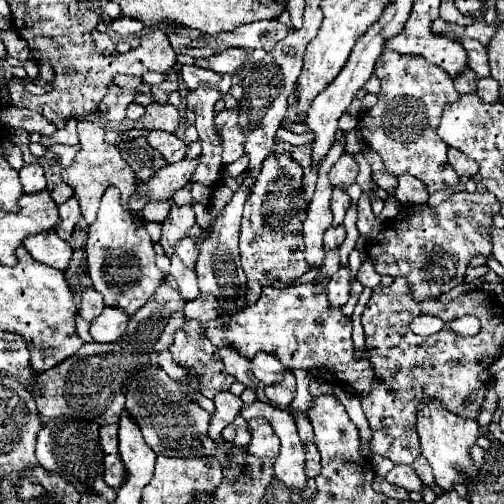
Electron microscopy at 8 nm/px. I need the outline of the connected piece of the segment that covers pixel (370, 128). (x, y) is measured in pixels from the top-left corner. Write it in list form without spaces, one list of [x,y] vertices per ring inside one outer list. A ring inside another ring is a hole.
[[[390,49],[376,61],[374,75],[380,79],[382,91],[378,93],[378,103],[358,115],[356,127],[362,139],[382,157],[390,175],[414,175],[430,193],[456,187],[460,179],[446,163],[446,143],[436,135],[444,107],[460,99],[452,77],[420,55],[402,55]]]

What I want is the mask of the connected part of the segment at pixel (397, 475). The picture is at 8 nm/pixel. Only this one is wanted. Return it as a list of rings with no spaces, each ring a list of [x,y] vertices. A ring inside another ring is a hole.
[[[396,465],[388,475],[386,475],[386,481],[396,485],[396,487],[402,487],[406,491],[422,491],[422,481],[420,477],[414,473],[414,469],[410,465]]]

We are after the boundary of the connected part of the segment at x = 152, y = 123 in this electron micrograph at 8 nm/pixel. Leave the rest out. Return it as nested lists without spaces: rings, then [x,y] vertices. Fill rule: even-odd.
[[[150,103],[146,105],[144,115],[134,121],[136,129],[148,129],[148,131],[168,131],[168,133],[176,133],[180,125],[180,111],[166,103],[166,105],[158,105],[158,103]]]

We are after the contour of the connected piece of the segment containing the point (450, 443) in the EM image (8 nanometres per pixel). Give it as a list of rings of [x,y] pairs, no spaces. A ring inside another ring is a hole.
[[[424,399],[418,407],[420,409],[418,409],[416,427],[418,427],[418,435],[420,435],[420,443],[422,443],[422,455],[430,461],[436,483],[444,489],[454,489],[456,483],[464,483],[464,475],[460,475],[454,469],[454,463],[464,467],[464,471],[468,471],[468,475],[472,475],[472,471],[476,471],[472,457],[468,453],[468,447],[472,447],[476,443],[478,421],[466,419],[466,417],[460,417],[460,415],[448,411],[444,407],[444,403],[440,403],[440,399]]]

